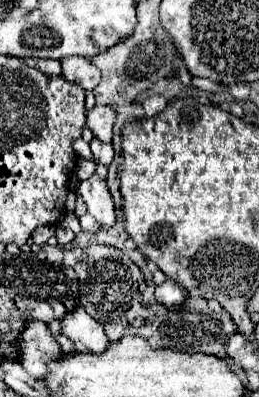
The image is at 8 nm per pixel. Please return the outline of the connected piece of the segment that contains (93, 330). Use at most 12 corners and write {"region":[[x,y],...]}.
{"region":[[80,305],[60,319],[76,351],[102,353],[110,339]]}

